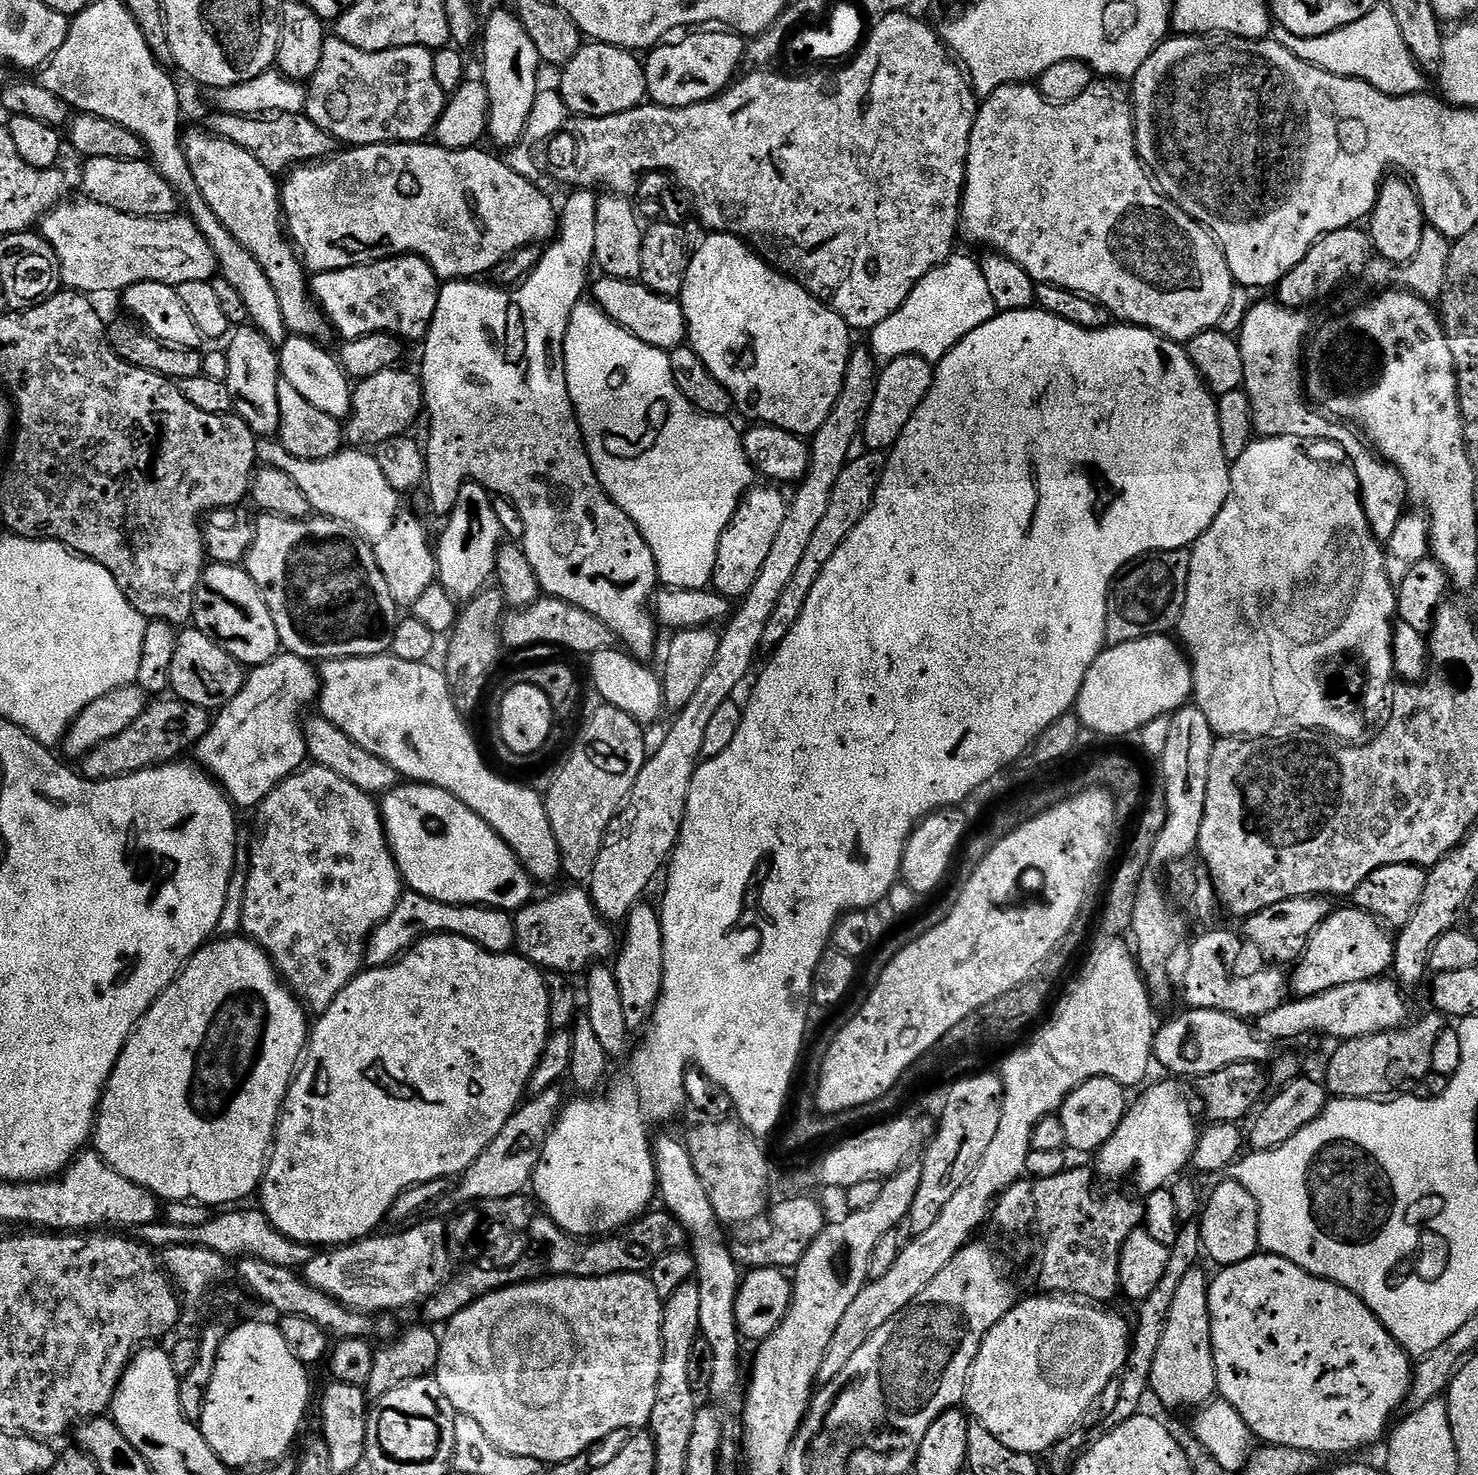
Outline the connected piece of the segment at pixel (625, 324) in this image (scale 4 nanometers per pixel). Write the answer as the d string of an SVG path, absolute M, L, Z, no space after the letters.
M601 275L599 279L597 284L595 281L591 285L591 299L615 324L634 334L634 338L642 338L642 342L665 350L679 348L687 341L688 323L679 299L652 292L643 282L613 280L606 275Z

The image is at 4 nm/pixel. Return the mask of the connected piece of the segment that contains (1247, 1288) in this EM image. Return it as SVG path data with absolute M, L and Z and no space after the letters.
M1257 1254L1237 1264L1221 1267L1217 1272L1220 1273L1217 1276L1213 1275L1208 1285L1210 1338L1216 1367L1216 1391L1219 1399L1225 1400L1230 1406L1234 1406L1234 1410L1238 1410L1242 1422L1246 1422L1248 1431L1253 1437L1265 1445L1277 1444L1317 1454L1348 1452L1351 1448L1364 1448L1375 1440L1383 1441L1393 1423L1392 1415L1400 1407L1402 1409L1405 1407L1408 1391L1412 1388L1414 1364L1404 1347L1386 1330L1386 1326L1382 1326L1382 1322L1378 1322L1378 1318L1366 1306L1366 1302L1358 1298L1358 1294L1338 1286L1333 1280L1312 1276L1306 1270L1294 1266L1294 1262L1281 1256Z

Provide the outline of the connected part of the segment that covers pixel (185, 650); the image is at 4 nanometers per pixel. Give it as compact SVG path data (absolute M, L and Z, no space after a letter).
M194 626L183 629L176 637L174 660L170 665L171 695L199 708L219 710L240 693L246 679L245 665L239 664L222 646L210 642Z

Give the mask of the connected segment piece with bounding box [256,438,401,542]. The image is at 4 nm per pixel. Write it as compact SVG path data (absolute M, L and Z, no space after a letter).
M260 438L256 442L256 458L263 467L273 468L274 470L282 470L282 474L290 474L290 478L294 478L298 490L302 490L302 494L306 494L306 498L310 502L310 506L321 516L328 516L331 520L340 520L343 524L349 524L354 529L356 535L364 537L369 542L375 542L382 539L390 526L394 526L398 515L398 509L401 497L391 488L390 483L386 482L386 478L380 475L378 462L375 455L368 456L364 450L341 450L335 452L330 458L322 458L321 460L303 460L302 458L294 458L294 454L290 454L280 445L279 439L276 438Z

